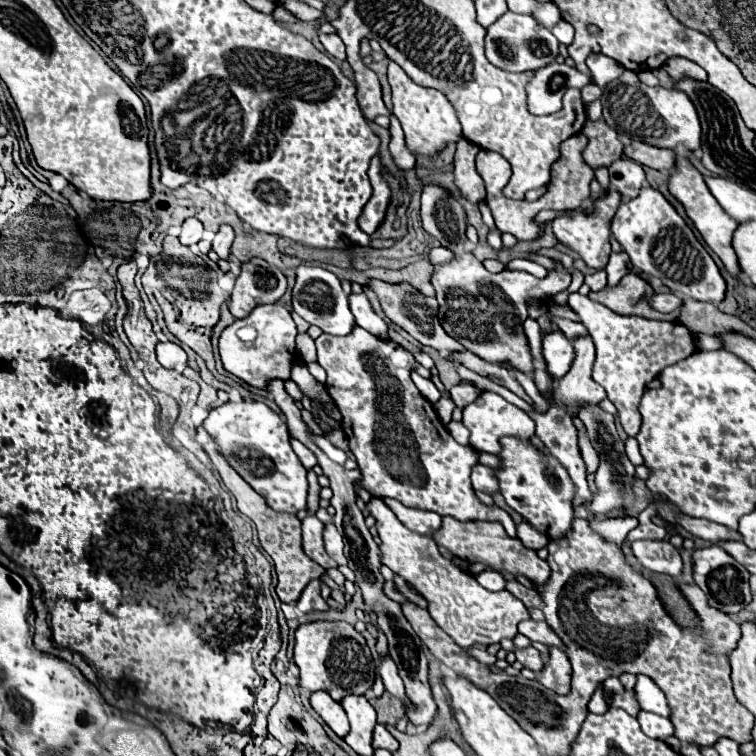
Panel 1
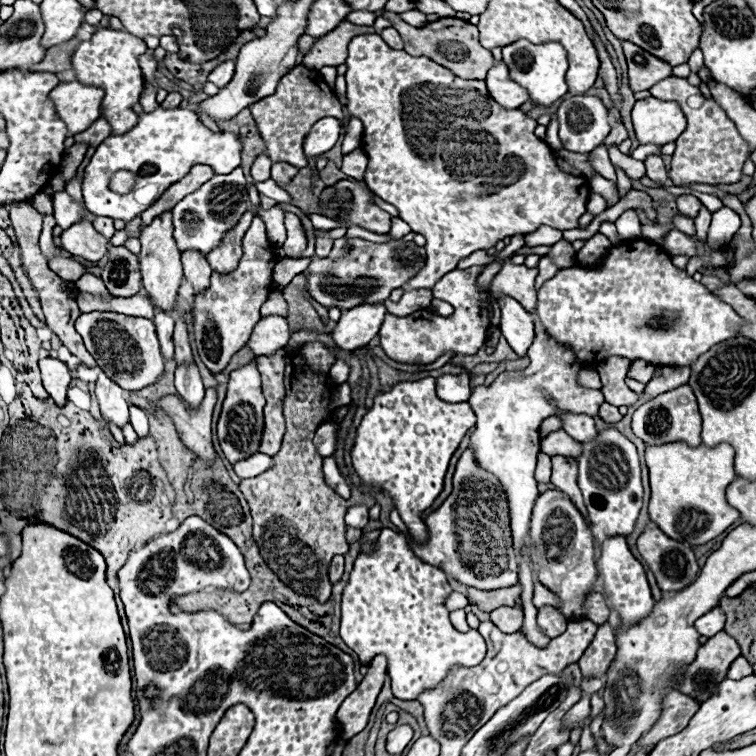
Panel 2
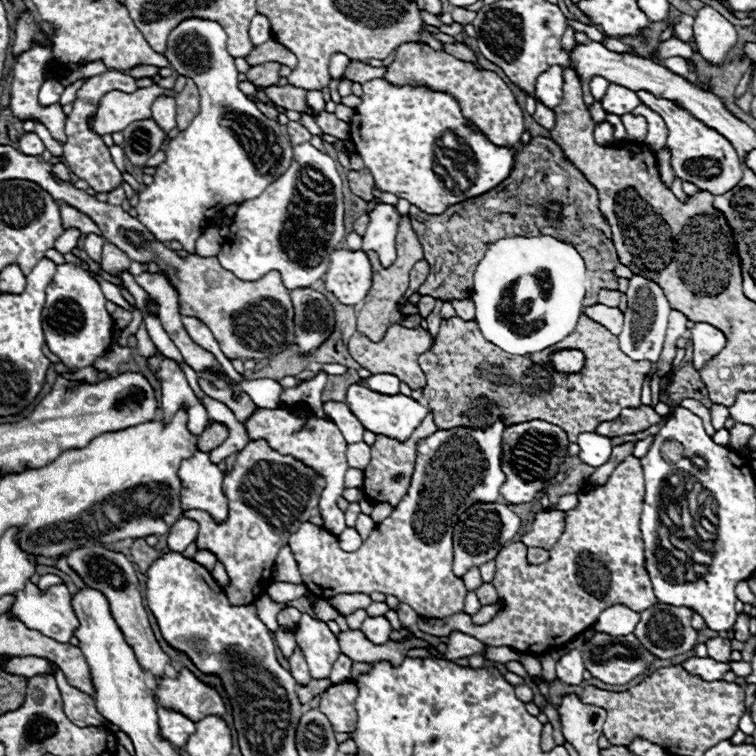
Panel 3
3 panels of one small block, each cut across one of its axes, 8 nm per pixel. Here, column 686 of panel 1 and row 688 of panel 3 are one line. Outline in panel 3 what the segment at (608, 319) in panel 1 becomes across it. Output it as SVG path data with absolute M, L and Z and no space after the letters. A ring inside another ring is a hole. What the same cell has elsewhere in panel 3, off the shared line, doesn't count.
M344 682L330 686L320 698L320 712L332 720L334 732L354 732L356 728L356 710L354 700L358 696L358 688L354 682Z

